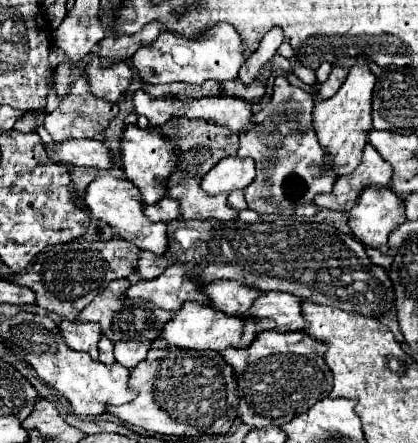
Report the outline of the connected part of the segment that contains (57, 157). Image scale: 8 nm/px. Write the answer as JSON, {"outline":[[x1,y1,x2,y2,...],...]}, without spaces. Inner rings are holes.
{"outline":[[67,139,65,143,45,145,45,151,55,163,85,165,95,169,107,169,113,165,109,149,97,139]]}

